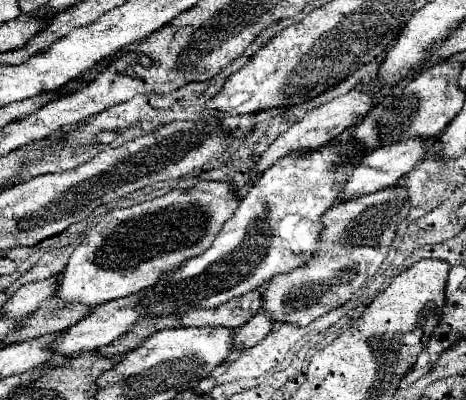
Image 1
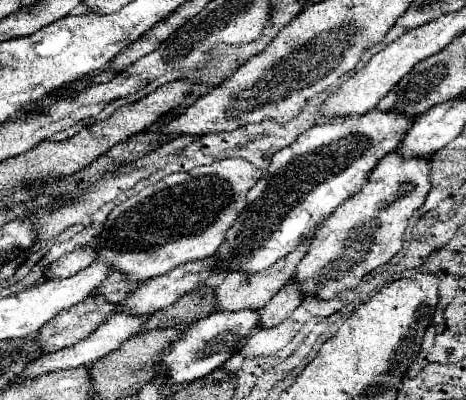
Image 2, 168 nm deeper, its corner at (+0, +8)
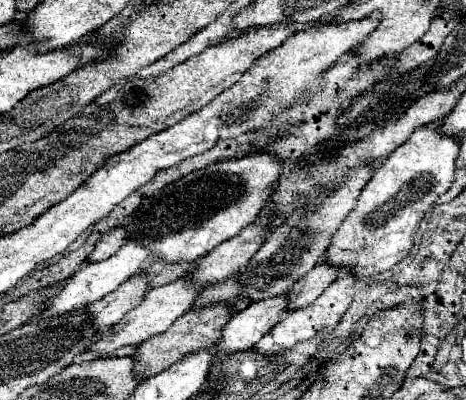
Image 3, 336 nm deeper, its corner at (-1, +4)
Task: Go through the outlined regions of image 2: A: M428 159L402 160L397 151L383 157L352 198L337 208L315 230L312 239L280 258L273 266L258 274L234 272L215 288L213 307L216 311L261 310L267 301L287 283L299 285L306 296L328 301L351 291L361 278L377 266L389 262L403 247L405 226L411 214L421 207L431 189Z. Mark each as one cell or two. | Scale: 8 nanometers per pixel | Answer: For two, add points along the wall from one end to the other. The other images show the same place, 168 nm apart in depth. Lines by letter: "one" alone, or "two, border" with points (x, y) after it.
A: two, border (310, 240), (307, 250), (289, 279), (290, 282)

